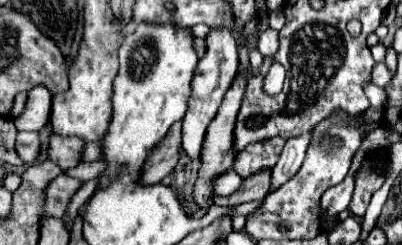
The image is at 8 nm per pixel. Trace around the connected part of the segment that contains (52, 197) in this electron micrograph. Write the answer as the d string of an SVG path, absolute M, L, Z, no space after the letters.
M60 174L56 180L52 180L52 186L48 186L48 194L46 194L46 208L44 208L44 218L46 216L54 216L54 218L62 218L66 214L66 208L72 200L72 196L80 190L82 180L72 178L68 174Z

